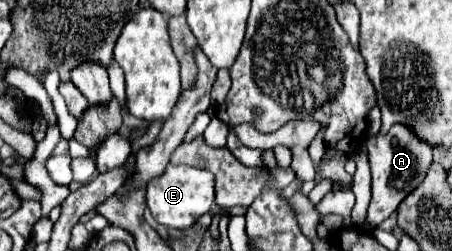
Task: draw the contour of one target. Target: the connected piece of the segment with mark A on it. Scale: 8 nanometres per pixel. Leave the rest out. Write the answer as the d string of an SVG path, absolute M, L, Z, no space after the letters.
M395 125L381 139L369 139L367 153L373 179L373 197L367 211L367 223L377 229L379 223L385 221L397 209L397 205L425 179L425 173L431 167L433 149L429 149L429 145L421 145L421 141L417 141L417 137L413 137L413 133L409 133L409 129L405 129L403 125Z

